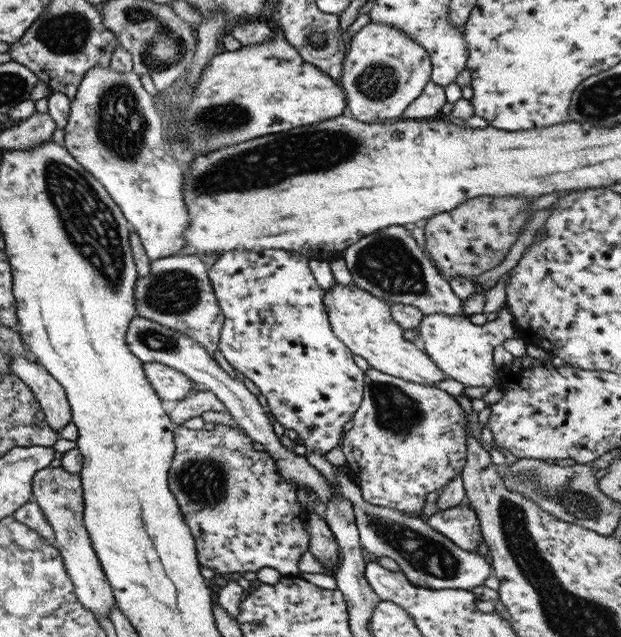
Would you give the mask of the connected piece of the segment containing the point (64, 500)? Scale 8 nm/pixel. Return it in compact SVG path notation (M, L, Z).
M60 467L37 470L31 478L31 496L53 532L53 546L62 558L65 573L73 584L78 602L90 610L95 618L108 618L110 608L115 603L114 597L83 525L83 492L79 475L70 474Z

